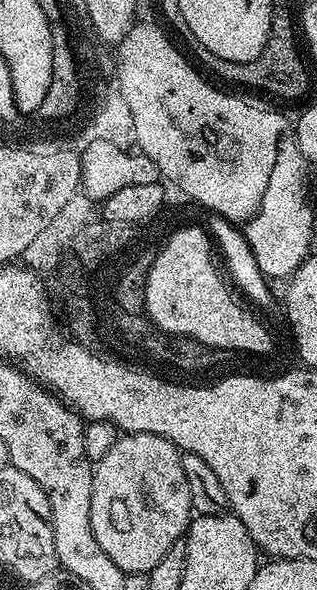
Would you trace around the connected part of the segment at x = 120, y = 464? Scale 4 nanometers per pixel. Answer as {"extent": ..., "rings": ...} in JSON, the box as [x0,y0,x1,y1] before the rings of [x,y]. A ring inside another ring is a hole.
{"extent":[90,432,194,574],"rings":[[[129,432],[117,435],[114,446],[110,446],[110,450],[106,450],[106,454],[101,460],[95,461],[92,469],[92,493],[90,494],[90,526],[94,530],[94,538],[98,538],[98,546],[102,546],[102,550],[106,550],[106,555],[114,561],[114,566],[121,568],[126,574],[148,572],[154,566],[158,566],[158,562],[162,562],[166,550],[170,550],[170,546],[174,546],[174,542],[184,539],[188,526],[194,519],[190,502],[190,486],[186,486],[186,474],[182,474],[180,453],[180,449],[175,448],[164,436],[149,432]]]}

